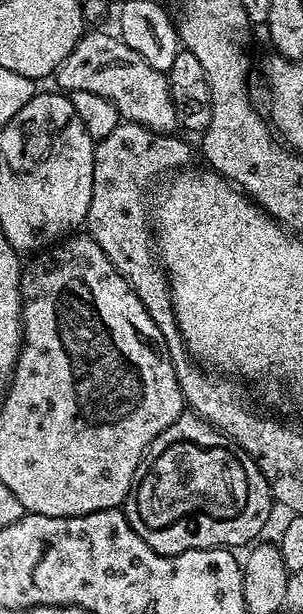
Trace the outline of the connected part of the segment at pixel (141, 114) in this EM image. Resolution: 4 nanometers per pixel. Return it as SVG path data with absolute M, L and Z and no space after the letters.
M104 30L85 31L74 50L66 54L66 58L56 67L55 87L68 94L98 94L98 98L106 98L106 102L114 105L121 121L141 124L155 132L175 133L178 125L167 75L154 70L154 66L150 66L142 54L130 50L119 35L112 33L111 36L108 32L100 31Z

